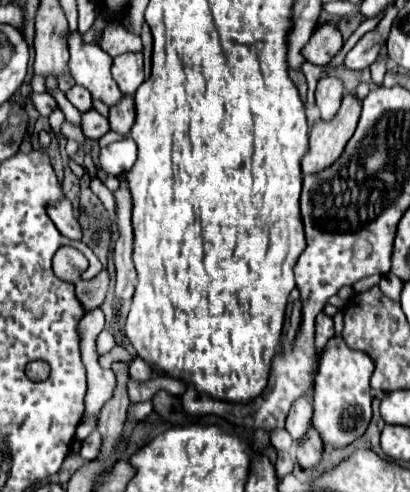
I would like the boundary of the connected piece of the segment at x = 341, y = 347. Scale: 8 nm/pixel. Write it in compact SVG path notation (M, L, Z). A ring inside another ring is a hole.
M333 336L325 350L321 352L315 372L313 426L321 434L323 442L331 444L333 448L343 448L351 444L367 430L373 400L369 386L373 368L375 368L373 360L365 352L349 348L341 336Z

